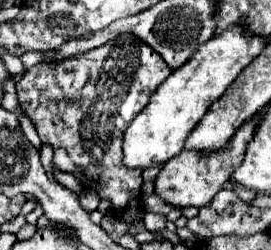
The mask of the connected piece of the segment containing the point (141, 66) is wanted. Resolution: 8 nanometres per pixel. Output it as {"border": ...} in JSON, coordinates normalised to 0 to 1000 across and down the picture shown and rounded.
{"border":[[[458,132],[450,148],[266,228],[214,268],[192,268],[192,252],[125,260],[59,332],[59,364],[74,428],[125,484],[148,556],[199,588],[199,660],[229,684],[258,684],[295,724],[332,724],[347,748],[362,748],[369,796],[413,804],[421,852],[480,884],[517,844],[524,676],[465,676],[450,652],[450,540],[487,492],[487,468],[531,436],[554,380],[627,292],[635,276],[613,260],[613,244],[598,244],[598,228],[583,228],[583,212],[568,212],[568,196],[554,196],[554,180],[509,164],[509,148],[487,148],[487,132]]]}

